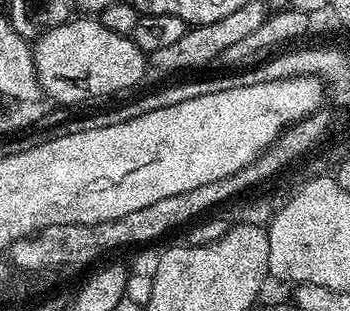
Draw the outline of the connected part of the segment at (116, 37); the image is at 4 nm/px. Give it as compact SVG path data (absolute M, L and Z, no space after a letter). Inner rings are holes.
M71 18L60 26L48 29L37 37L33 45L34 65L42 91L58 104L82 104L85 100L98 100L101 96L110 96L113 92L134 88L145 78L146 68L148 69L147 53L142 52L134 40L108 30L108 26L104 26L101 19L82 19L86 20Z

